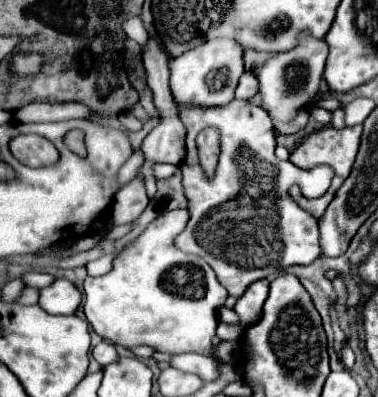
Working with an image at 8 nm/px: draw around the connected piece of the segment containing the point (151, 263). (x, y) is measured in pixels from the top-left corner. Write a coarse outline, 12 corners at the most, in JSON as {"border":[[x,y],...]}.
{"border":[[161,214],[85,278],[87,322],[127,350],[215,358],[229,294]]}

